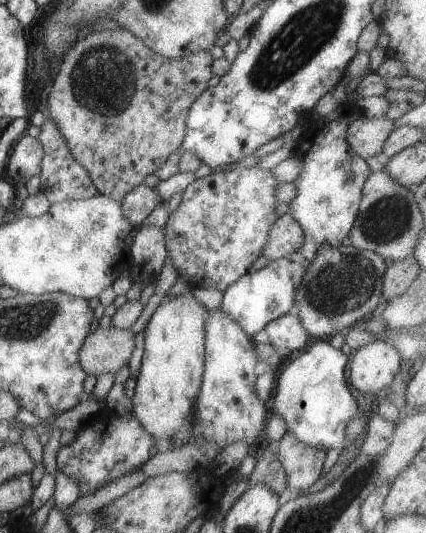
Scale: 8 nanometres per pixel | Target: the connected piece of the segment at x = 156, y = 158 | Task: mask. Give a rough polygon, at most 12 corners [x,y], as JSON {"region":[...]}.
{"region":[[81,32],[44,95],[98,193],[179,152],[211,48]]}

